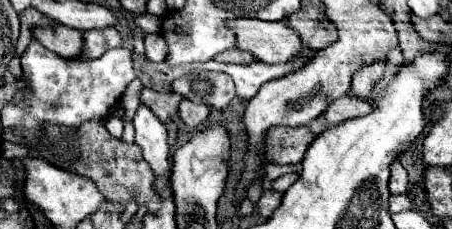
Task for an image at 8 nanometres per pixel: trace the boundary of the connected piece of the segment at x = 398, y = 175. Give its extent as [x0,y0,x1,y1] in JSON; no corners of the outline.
[389,161,407,193]

